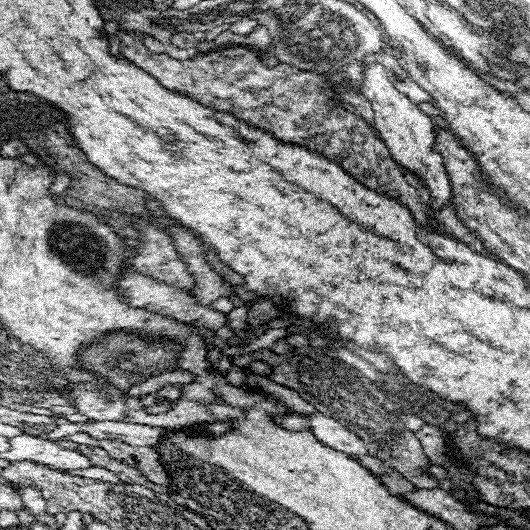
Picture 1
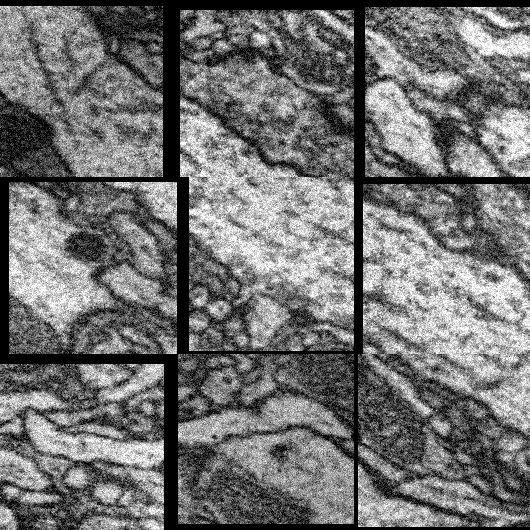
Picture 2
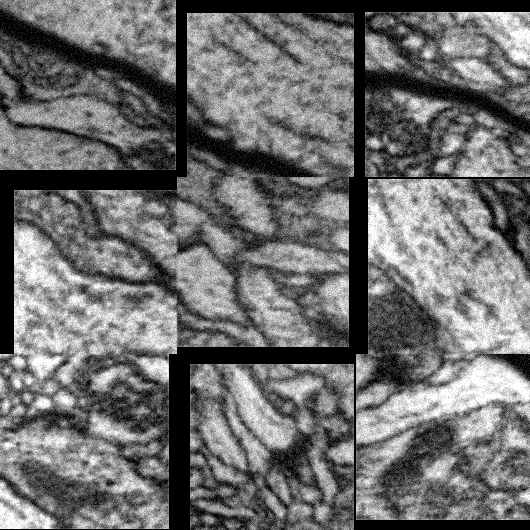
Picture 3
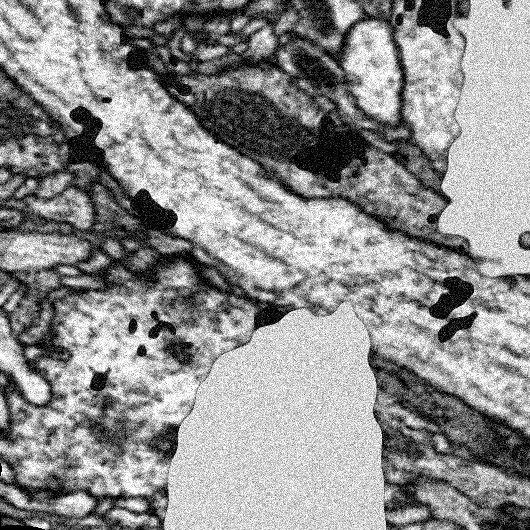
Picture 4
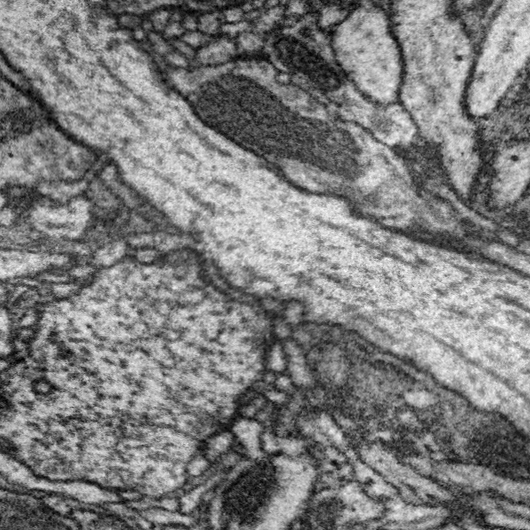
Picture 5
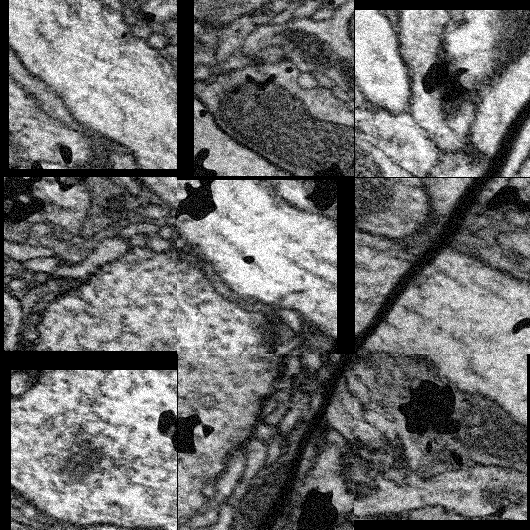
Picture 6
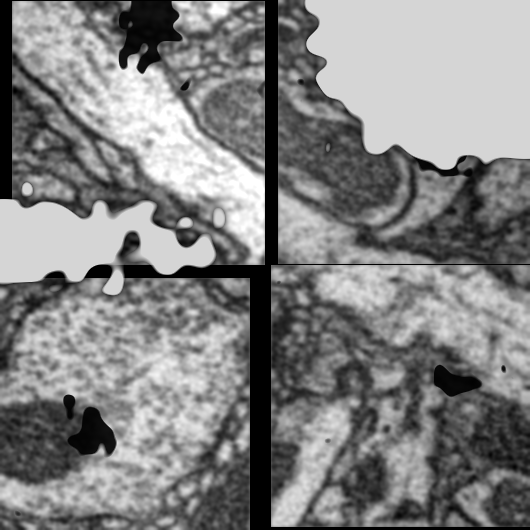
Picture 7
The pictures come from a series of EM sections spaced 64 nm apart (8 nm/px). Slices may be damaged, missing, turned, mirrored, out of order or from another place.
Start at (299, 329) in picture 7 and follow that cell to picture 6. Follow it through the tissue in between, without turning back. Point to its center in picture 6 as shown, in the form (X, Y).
(312, 361)

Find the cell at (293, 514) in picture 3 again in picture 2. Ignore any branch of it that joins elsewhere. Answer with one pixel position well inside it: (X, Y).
(109, 493)

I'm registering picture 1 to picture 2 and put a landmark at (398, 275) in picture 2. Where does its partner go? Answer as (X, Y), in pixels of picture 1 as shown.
(388, 267)

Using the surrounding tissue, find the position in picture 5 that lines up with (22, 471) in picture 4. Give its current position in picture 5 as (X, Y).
(35, 455)

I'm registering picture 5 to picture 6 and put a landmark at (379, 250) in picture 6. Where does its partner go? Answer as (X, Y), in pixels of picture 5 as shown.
(361, 235)

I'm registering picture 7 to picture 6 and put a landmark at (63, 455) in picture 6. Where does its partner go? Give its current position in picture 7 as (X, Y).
(27, 446)

